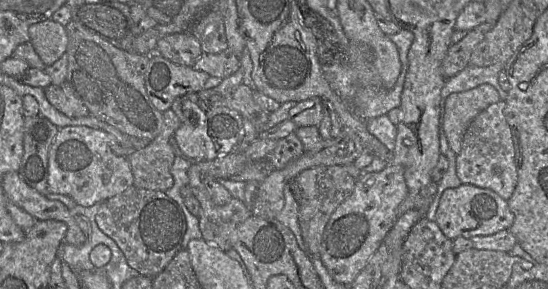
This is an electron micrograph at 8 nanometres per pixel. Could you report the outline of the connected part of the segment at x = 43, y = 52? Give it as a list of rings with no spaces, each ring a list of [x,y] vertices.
[[[48,19],[31,25],[28,32],[29,42],[46,67],[66,53],[68,38],[63,25]]]

